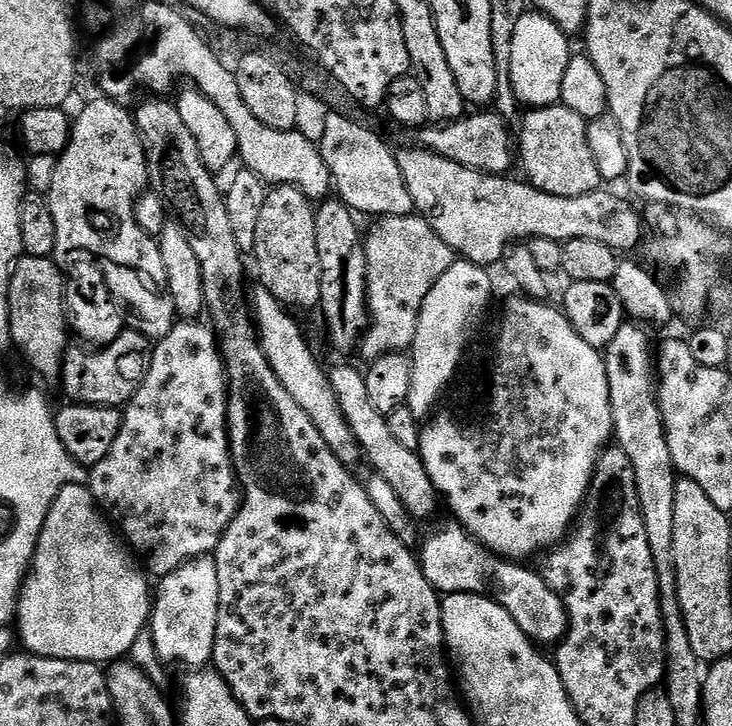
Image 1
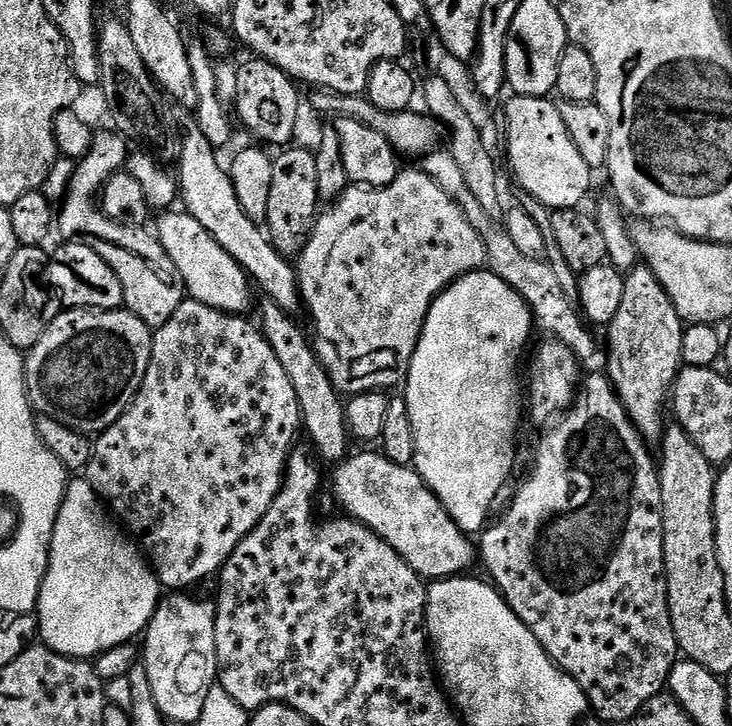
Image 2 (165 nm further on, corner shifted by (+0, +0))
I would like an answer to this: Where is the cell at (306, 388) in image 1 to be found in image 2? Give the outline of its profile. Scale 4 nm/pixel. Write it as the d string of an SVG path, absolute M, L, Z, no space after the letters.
M168 210L161 216L164 217L160 221L155 221L154 232L169 265L182 278L185 293L220 312L248 314L252 308L254 288L242 266L238 266L238 262L234 262L234 258L230 258L214 238L210 238L206 226L202 226L198 218L183 210Z

